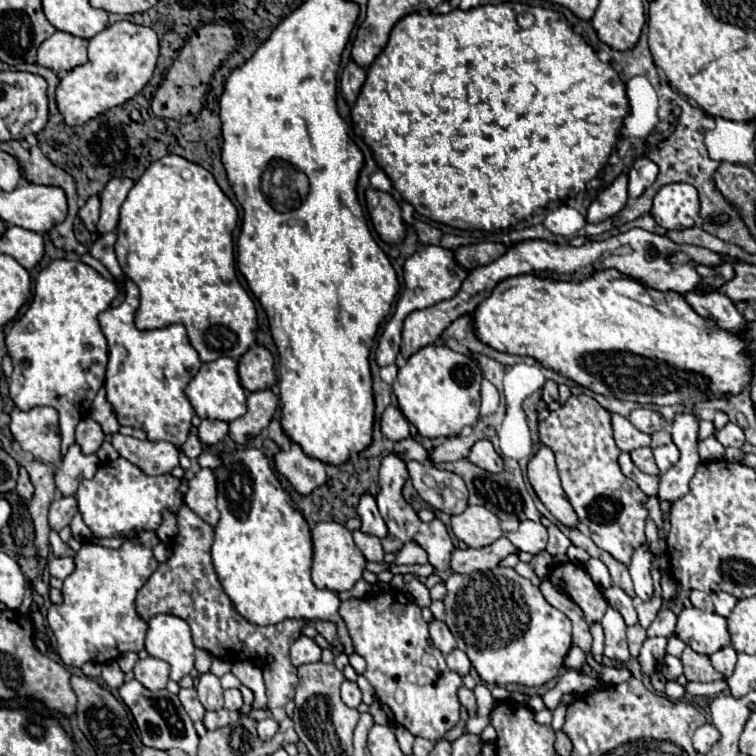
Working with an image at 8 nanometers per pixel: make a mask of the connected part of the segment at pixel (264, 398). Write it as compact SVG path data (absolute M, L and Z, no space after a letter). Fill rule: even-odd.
M271 390L251 392L247 396L247 414L229 422L229 438L237 444L247 444L269 426L277 408L277 396Z

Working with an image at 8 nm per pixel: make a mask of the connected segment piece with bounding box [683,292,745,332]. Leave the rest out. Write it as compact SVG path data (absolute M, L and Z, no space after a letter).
M689 292L689 294L683 294L683 296L699 316L717 322L721 328L731 330L731 332L739 332L739 330L745 328L745 318L735 310L733 302L725 294L719 294L719 292L709 292L709 294Z

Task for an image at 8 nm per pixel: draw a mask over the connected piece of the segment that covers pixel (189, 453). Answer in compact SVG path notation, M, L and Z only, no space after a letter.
M191 434L191 436L189 436L189 438L183 442L183 446L181 446L179 450L181 450L181 452L187 456L187 458L191 458L191 460L193 460L193 458L199 458L199 454L203 452L203 446L201 446L199 438Z

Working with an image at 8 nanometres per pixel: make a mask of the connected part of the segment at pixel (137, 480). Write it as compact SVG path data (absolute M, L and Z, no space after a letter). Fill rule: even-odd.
M117 458L103 464L91 480L83 480L75 498L83 522L89 526L95 538L113 538L121 534L133 536L145 530L155 530L165 508L171 508L173 512L179 510L183 500L181 494L177 494L177 486L179 480L169 474L147 476L125 458Z

